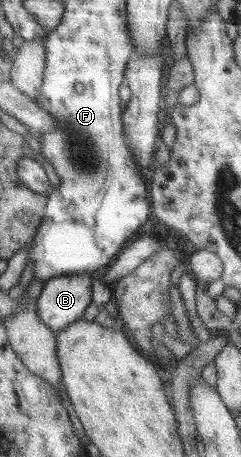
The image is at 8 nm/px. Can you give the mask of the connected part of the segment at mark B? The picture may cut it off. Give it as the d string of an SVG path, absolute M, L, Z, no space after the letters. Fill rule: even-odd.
M69 274L50 278L37 300L40 317L53 332L59 334L83 319L91 306L91 275Z

